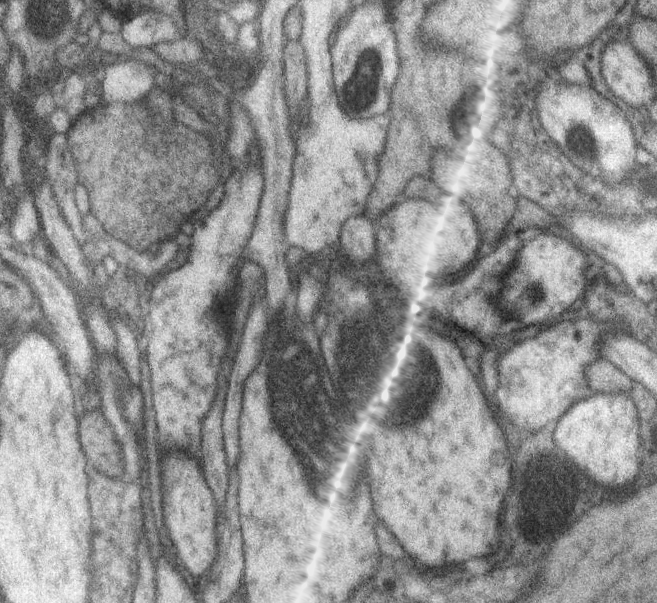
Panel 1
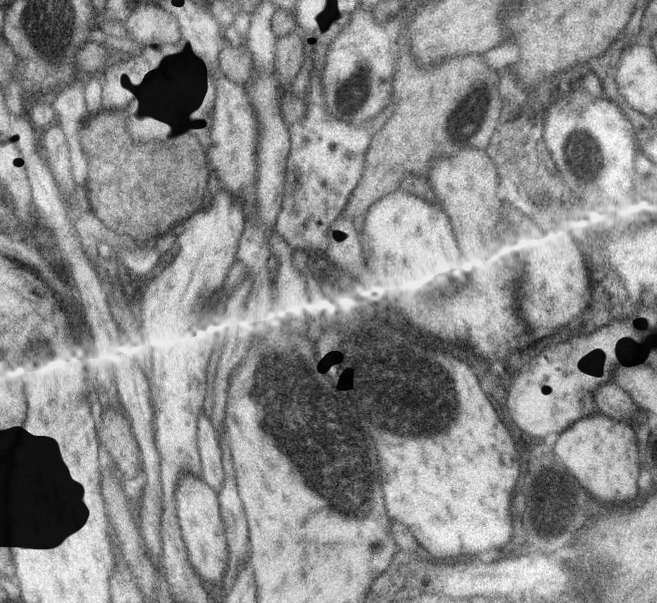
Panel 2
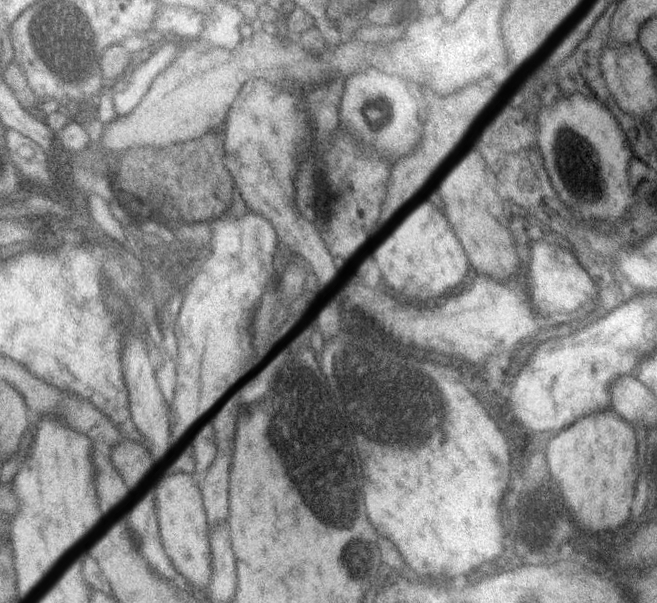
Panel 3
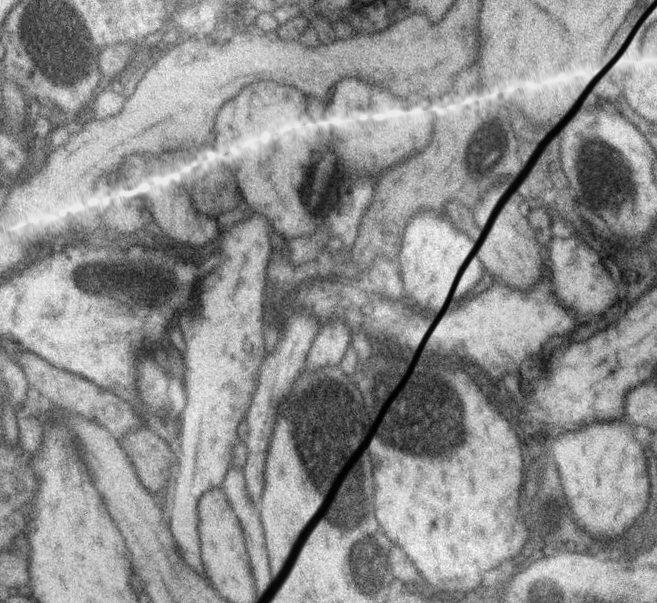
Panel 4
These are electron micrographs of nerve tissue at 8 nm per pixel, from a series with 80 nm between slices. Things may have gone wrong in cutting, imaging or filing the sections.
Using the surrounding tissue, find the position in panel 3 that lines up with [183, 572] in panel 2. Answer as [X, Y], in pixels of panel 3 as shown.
[158, 561]

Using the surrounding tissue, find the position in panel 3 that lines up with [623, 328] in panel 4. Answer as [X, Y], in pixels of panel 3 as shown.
[617, 328]

